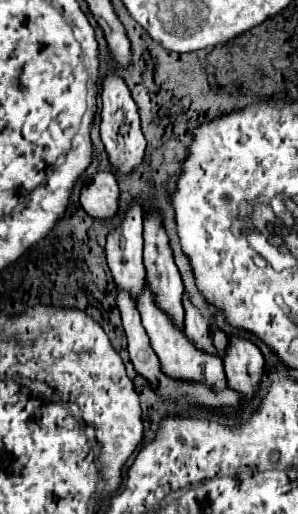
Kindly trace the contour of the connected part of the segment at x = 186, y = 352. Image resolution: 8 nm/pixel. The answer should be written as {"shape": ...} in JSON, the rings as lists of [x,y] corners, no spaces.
{"shape":[[[149,283],[143,285],[141,293],[137,295],[137,309],[141,313],[141,319],[143,319],[143,327],[151,339],[151,347],[155,349],[159,361],[161,361],[161,367],[163,367],[163,373],[169,375],[169,377],[175,377],[175,379],[191,379],[191,381],[205,381],[213,387],[221,387],[225,383],[225,373],[223,373],[223,359],[215,353],[205,353],[201,351],[199,347],[195,347],[195,343],[185,335],[185,331],[175,325],[175,321],[171,319],[169,313],[165,313],[155,297],[153,297],[153,291],[149,289]]]}

